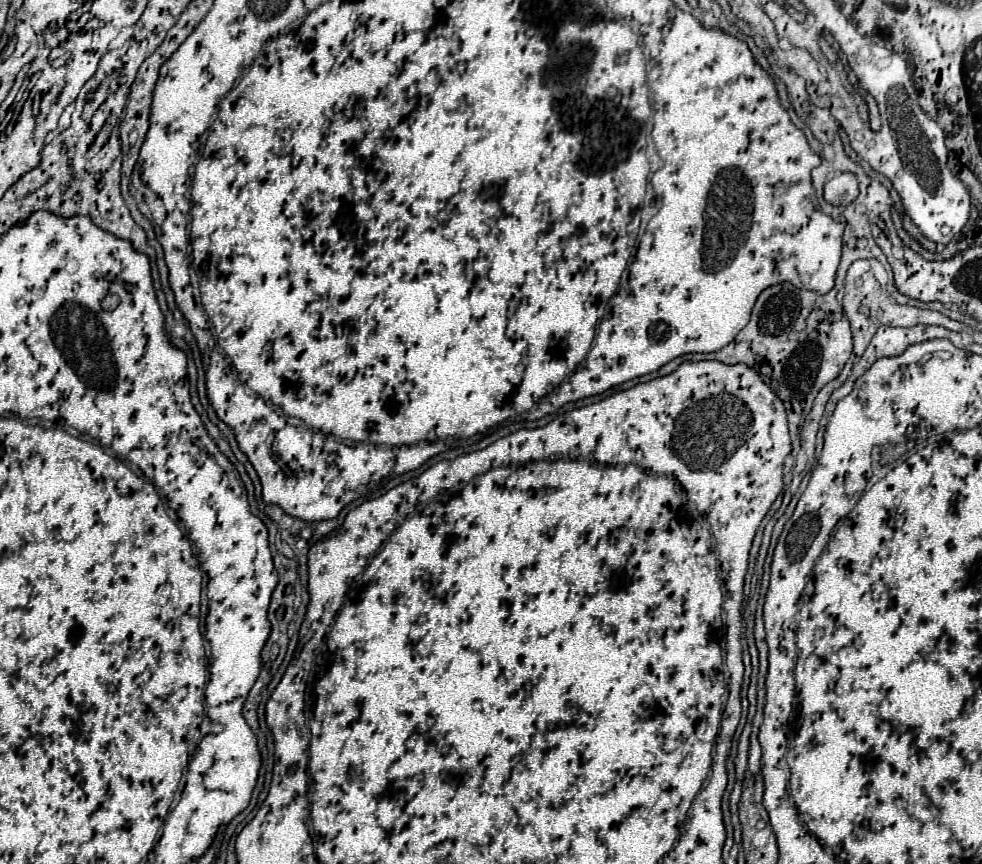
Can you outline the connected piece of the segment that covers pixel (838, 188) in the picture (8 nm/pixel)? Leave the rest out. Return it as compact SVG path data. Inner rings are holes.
M838 174L824 186L824 200L834 206L846 206L858 198L858 178L854 174Z

